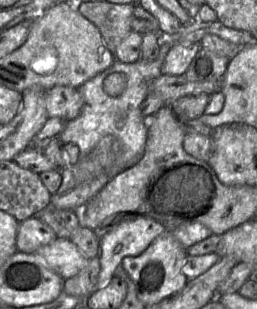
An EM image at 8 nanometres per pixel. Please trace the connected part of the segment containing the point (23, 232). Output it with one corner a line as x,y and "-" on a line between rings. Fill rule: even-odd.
35,215
20,222
16,237
17,251
33,254
56,238
54,230

